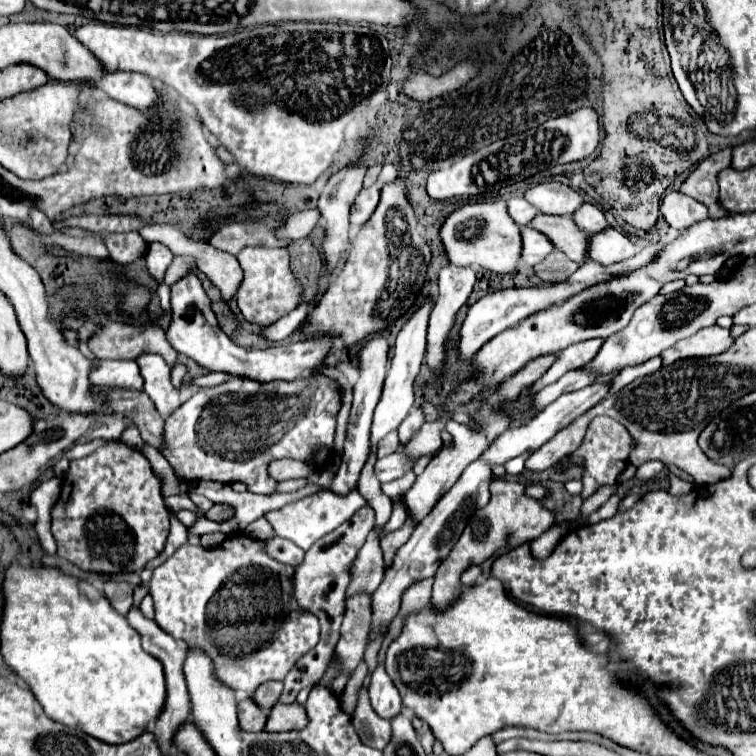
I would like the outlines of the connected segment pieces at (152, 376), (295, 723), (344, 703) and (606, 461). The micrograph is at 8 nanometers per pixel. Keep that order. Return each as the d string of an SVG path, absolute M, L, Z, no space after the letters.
M140 353L136 357L146 383L146 393L154 401L160 415L172 415L180 405L178 391L170 383L170 367L158 353Z
M292 703L292 705L274 705L264 731L268 733L280 733L280 731L296 731L296 729L304 729L306 727L306 711L302 705Z
M364 660L360 661L352 677L349 679L343 694L340 697L340 705L343 711L355 711L358 691L368 673L368 666Z
M596 417L596 419L592 419L592 423L588 425L584 441L572 453L572 457L580 457L582 459L580 467L582 467L584 489L582 489L580 497L586 499L600 485L612 485L612 483L616 483L618 475L626 469L626 461L628 461L628 455L632 453L632 447L634 447L632 437L628 435L626 427L620 425L616 419L612 419L612 417Z

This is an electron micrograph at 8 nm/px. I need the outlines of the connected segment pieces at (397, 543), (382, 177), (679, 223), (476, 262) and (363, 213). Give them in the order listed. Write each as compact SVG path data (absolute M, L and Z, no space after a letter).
M400 499L400 501L404 503L404 509L406 509L406 521L404 521L404 525L398 531L392 531L392 533L388 533L388 535L382 537L382 551L384 551L384 563L386 563L386 567L392 563L394 553L408 541L408 535L412 535L412 531L416 527L416 521L412 521L412 515L410 515L410 511L406 507L406 501L404 499Z
M386 164L382 167L382 170L378 177L378 185L382 187L383 185L394 181L396 178L397 171L394 165Z
M680 191L668 193L662 199L660 211L662 211L664 219L668 221L668 225L678 231L692 227L692 223L700 223L700 221L708 219L708 209L700 201L688 197Z
M504 201L468 203L446 217L440 227L440 241L450 265L484 267L494 273L510 273L516 269L520 257L520 231L522 227L510 219Z
M372 185L370 189L362 189L350 211L350 223L362 227L372 217L372 211L376 209L378 201L380 201L380 189L376 185Z

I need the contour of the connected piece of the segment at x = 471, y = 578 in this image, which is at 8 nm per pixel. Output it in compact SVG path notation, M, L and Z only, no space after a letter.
M468 567L468 569L460 575L460 581L462 581L464 587L476 585L476 581L480 581L480 567Z

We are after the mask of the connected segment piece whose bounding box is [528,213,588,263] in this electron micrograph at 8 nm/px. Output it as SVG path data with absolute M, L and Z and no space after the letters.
M536 215L528 227L536 227L542 235L548 235L548 241L554 243L554 249L568 255L576 263L586 261L588 235L584 235L568 215Z

